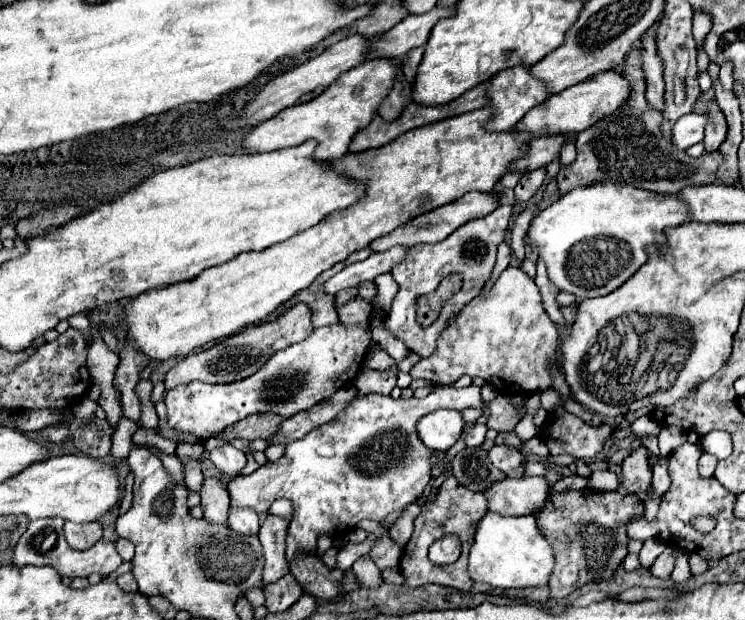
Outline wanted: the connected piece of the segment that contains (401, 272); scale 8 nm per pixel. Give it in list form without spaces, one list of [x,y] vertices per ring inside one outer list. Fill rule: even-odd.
[[[499,206],[497,210],[493,210],[489,216],[483,218],[475,218],[465,222],[463,226],[459,226],[451,236],[447,236],[443,242],[437,244],[417,244],[409,250],[409,256],[405,258],[405,262],[397,264],[397,268],[393,268],[391,276],[399,286],[399,292],[393,298],[391,310],[385,318],[385,326],[399,338],[405,342],[405,346],[419,354],[421,358],[427,358],[429,354],[433,354],[435,350],[435,342],[441,336],[441,332],[447,328],[449,320],[453,316],[457,316],[463,306],[467,302],[471,302],[479,290],[483,288],[483,282],[491,276],[491,270],[495,266],[495,258],[497,258],[497,246],[505,240],[505,232],[509,226],[509,218],[511,218],[511,206]],[[451,272],[459,272],[463,276],[463,288],[461,292],[457,292],[441,310],[441,316],[431,324],[431,328],[421,328],[415,320],[415,310],[417,310],[417,298],[423,294],[433,292],[439,282],[451,274]]]

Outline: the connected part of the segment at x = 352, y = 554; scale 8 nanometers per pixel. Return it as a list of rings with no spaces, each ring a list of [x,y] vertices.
[[[369,534],[367,540],[363,540],[363,542],[359,542],[359,544],[351,544],[351,542],[349,542],[347,546],[343,546],[343,548],[339,550],[339,554],[337,554],[337,568],[339,568],[339,570],[349,570],[357,558],[369,554],[369,550],[373,548],[375,542],[377,542],[377,538],[375,538],[373,534]]]

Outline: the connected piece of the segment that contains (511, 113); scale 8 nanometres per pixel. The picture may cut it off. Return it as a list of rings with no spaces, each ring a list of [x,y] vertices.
[[[517,66],[501,70],[491,84],[491,102],[495,108],[489,130],[511,130],[517,122],[535,106],[547,100],[551,94],[545,82],[535,78],[529,66]]]

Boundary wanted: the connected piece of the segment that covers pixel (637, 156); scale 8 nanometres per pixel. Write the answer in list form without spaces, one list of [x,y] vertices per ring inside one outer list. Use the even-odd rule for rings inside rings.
[[[633,48],[625,60],[623,74],[631,82],[631,96],[627,106],[619,110],[619,118],[605,118],[595,126],[577,134],[577,160],[561,168],[557,174],[559,194],[565,196],[577,186],[587,186],[595,182],[613,182],[613,184],[627,184],[643,190],[651,190],[657,194],[679,194],[683,188],[689,186],[705,186],[721,182],[717,176],[719,166],[725,162],[721,152],[703,154],[701,158],[691,158],[685,150],[673,146],[673,142],[663,140],[663,114],[651,110],[645,100],[645,78],[643,78],[643,62],[641,50]],[[635,116],[635,118],[623,118]]]

